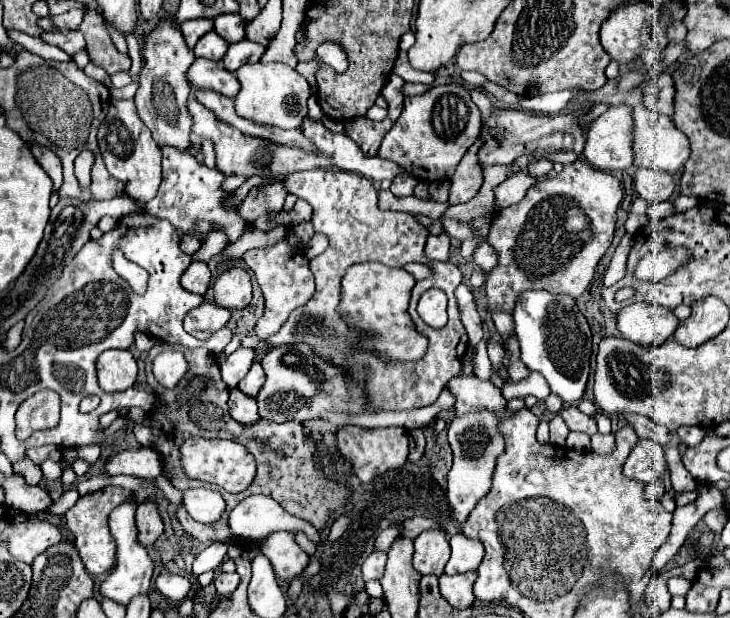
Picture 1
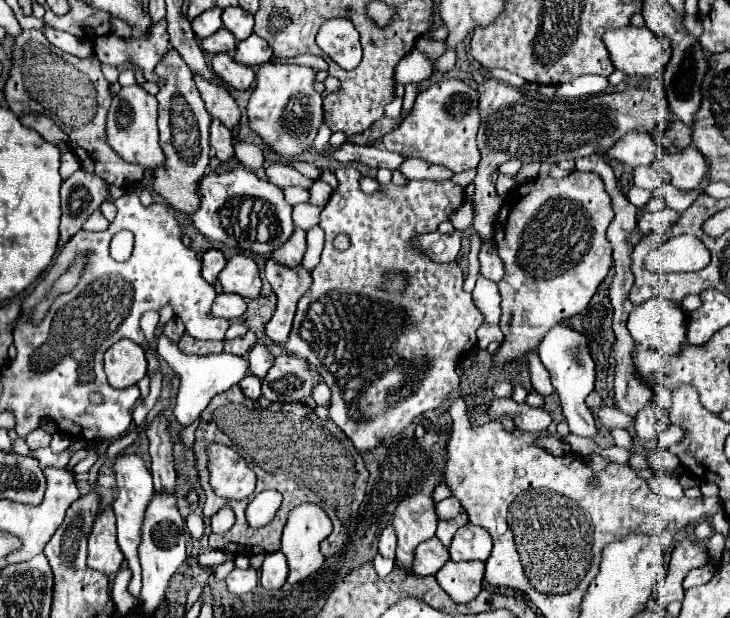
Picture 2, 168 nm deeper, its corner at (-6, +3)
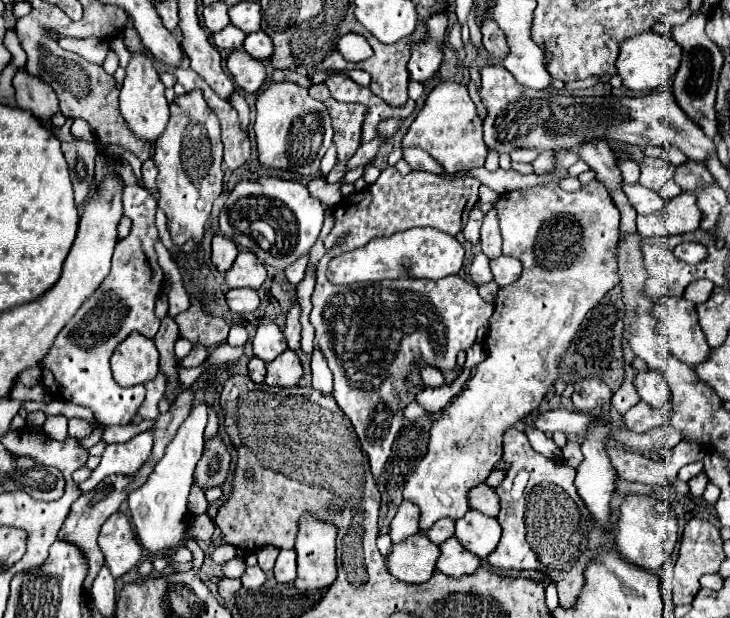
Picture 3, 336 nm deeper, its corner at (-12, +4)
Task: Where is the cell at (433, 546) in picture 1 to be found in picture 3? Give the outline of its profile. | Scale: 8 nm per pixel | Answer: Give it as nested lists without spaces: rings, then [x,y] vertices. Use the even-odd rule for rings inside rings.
[[[416,533],[412,539],[402,539],[400,543],[392,543],[392,549],[386,557],[388,571],[406,583],[426,583],[436,569],[436,561],[440,557],[438,545],[434,545],[428,537]]]

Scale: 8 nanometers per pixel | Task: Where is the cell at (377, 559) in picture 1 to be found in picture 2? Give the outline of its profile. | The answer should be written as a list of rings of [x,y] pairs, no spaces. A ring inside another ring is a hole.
[[[388,526],[388,528],[384,528],[384,532],[380,536],[378,552],[386,558],[394,558],[394,548],[396,548],[396,534],[394,534],[394,528]]]

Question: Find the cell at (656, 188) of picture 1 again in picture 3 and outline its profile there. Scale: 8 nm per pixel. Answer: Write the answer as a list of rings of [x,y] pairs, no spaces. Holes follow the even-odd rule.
[[[644,157],[644,161],[640,163],[640,169],[642,169],[642,175],[640,175],[640,183],[648,189],[654,189],[658,191],[666,181],[672,179],[674,175],[674,169],[672,163],[664,161],[664,159],[652,159],[652,157]]]

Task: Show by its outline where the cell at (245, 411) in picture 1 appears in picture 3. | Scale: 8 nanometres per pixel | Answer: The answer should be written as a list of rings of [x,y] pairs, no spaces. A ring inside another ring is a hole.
[[[252,357],[250,363],[248,363],[248,369],[250,369],[250,377],[254,383],[262,383],[264,377],[266,377],[266,363],[258,357]]]

